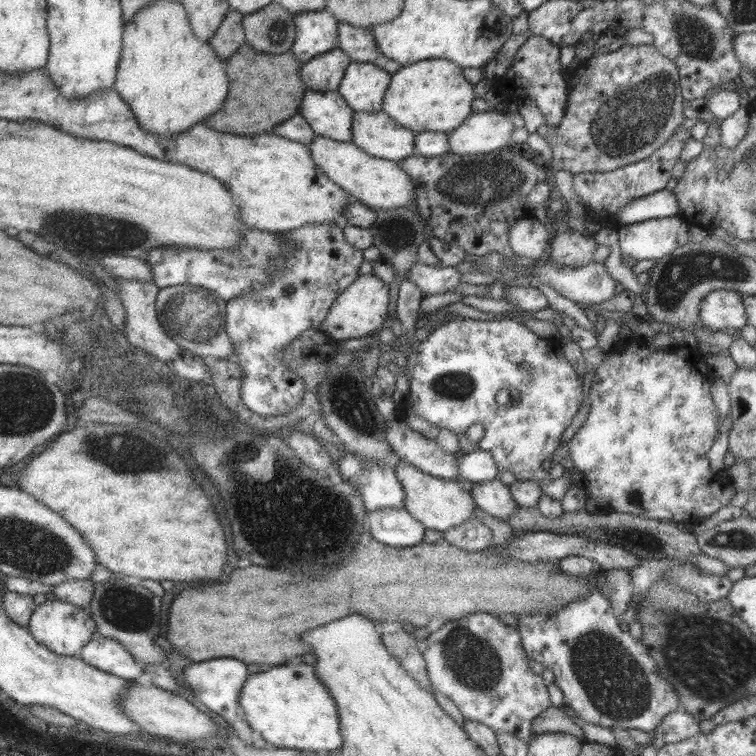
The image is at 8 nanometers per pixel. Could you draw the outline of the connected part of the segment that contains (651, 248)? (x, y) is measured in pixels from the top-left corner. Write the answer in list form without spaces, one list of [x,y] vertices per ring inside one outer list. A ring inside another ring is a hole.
[[[673,215],[618,226],[620,252],[636,261],[656,261],[675,247],[689,243],[688,225],[683,218]]]

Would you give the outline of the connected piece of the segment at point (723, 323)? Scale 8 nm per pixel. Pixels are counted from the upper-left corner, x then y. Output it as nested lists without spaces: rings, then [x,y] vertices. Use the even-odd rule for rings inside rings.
[[[737,291],[708,292],[700,304],[700,324],[711,331],[737,333],[746,324],[746,312]]]

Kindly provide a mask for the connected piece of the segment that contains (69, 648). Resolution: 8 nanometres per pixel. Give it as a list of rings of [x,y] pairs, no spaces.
[[[57,599],[46,600],[37,605],[29,615],[26,627],[39,644],[63,656],[77,657],[83,644],[96,636],[95,622],[86,609]]]

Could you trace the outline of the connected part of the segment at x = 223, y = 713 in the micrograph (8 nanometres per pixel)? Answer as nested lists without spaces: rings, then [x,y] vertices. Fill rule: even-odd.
[[[214,658],[207,662],[193,662],[183,670],[183,684],[185,684],[183,688],[187,688],[184,689],[184,695],[186,690],[193,694],[194,698],[188,697],[191,701],[200,702],[207,707],[209,712],[227,720],[235,728],[237,736],[241,740],[245,740],[247,744],[251,744],[249,738],[252,730],[244,720],[237,702],[239,689],[247,675],[247,665],[240,660],[233,660],[233,658]]]

